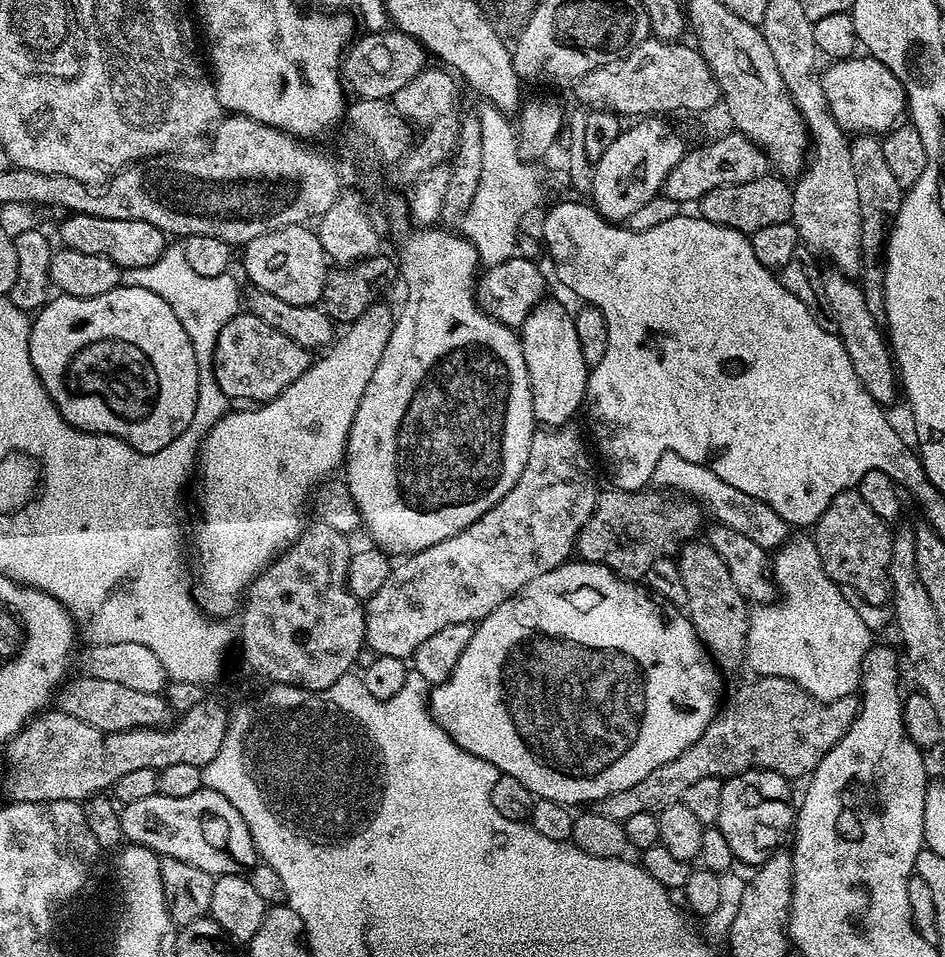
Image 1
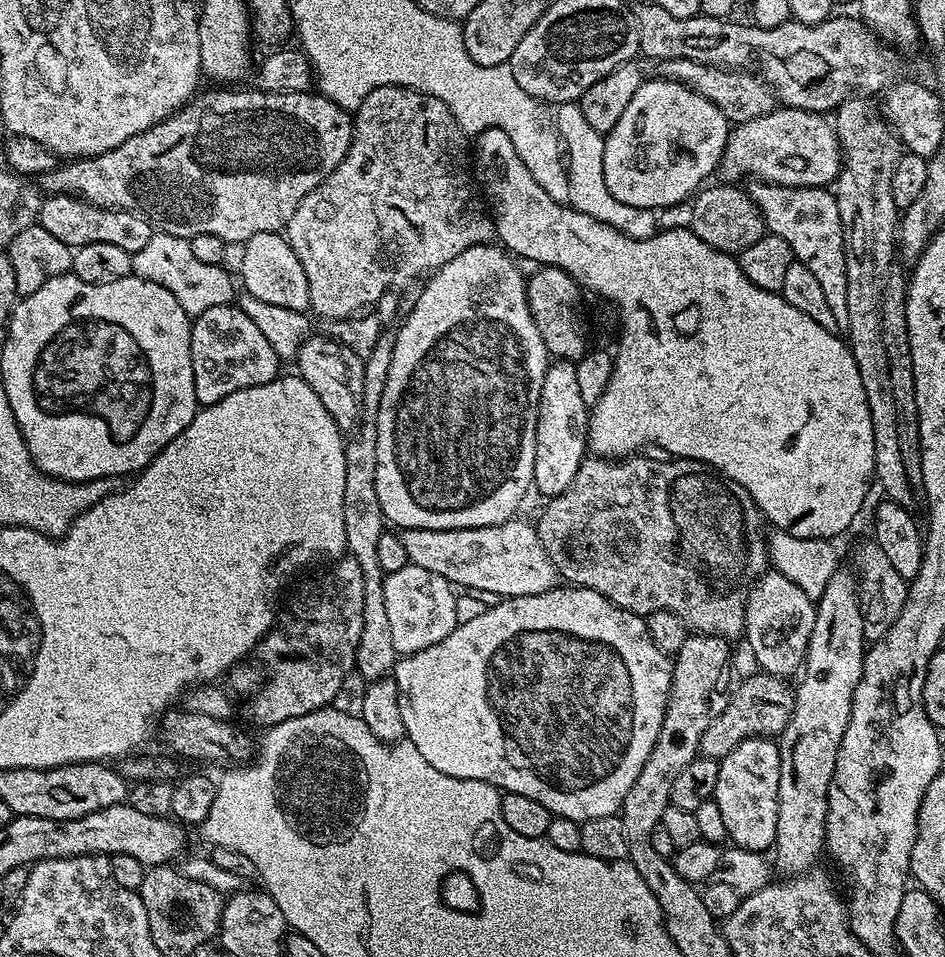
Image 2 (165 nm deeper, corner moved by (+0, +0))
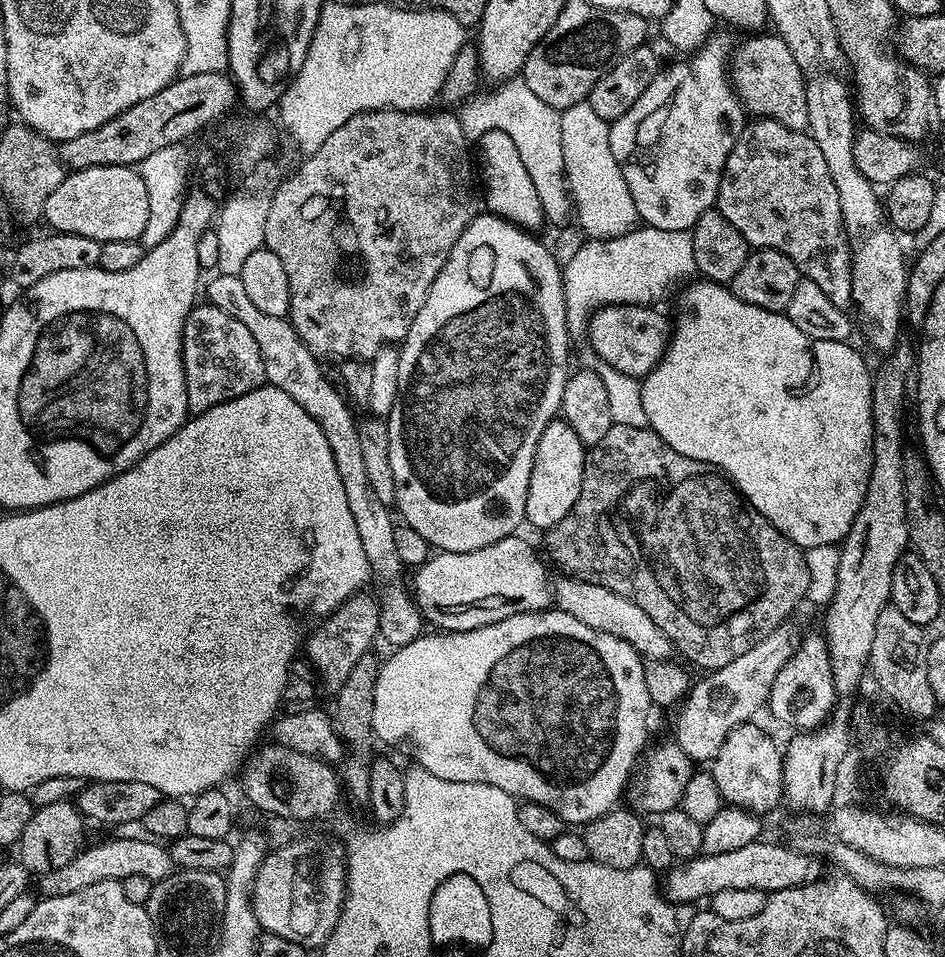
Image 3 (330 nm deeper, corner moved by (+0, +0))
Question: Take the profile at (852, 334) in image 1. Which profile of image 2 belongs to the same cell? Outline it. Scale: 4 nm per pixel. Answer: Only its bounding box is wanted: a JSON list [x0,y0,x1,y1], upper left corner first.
[746,182,847,325]

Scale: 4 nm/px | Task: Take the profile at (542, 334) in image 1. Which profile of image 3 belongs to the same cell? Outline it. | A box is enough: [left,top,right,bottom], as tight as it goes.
[525,418,586,530]

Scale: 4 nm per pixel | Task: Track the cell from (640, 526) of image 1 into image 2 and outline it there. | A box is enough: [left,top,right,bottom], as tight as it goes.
[534,454,770,642]

